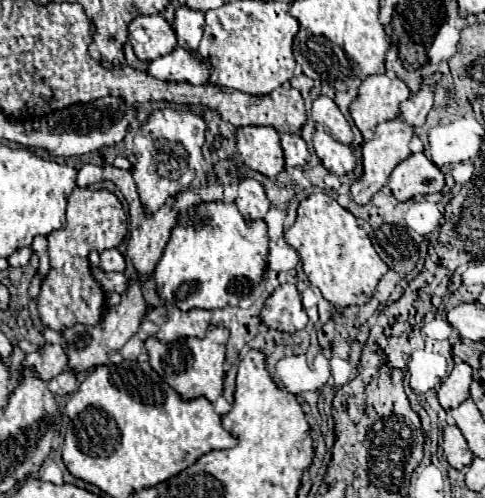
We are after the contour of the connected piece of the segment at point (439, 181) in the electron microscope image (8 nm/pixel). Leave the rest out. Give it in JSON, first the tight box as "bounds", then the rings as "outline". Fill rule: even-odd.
{"bounds":[389,154,445,202],"outline":[[[411,154],[403,160],[389,176],[389,188],[393,196],[401,202],[415,196],[425,196],[439,192],[445,186],[441,170],[425,158],[425,154]]]}

